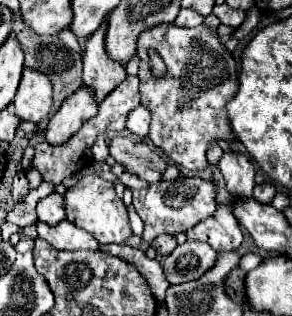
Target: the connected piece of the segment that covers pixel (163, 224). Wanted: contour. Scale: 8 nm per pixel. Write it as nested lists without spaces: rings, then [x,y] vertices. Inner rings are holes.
[[[121,174],[119,178],[133,192],[133,206],[135,206],[137,214],[141,216],[141,220],[145,222],[145,232],[143,232],[145,242],[151,242],[153,238],[157,238],[161,234],[175,236],[177,232],[187,232],[195,224],[207,220],[217,208],[215,186],[211,182],[207,182],[207,180],[201,180],[201,178],[179,176],[173,182],[161,180],[157,184],[139,182],[131,174]]]

